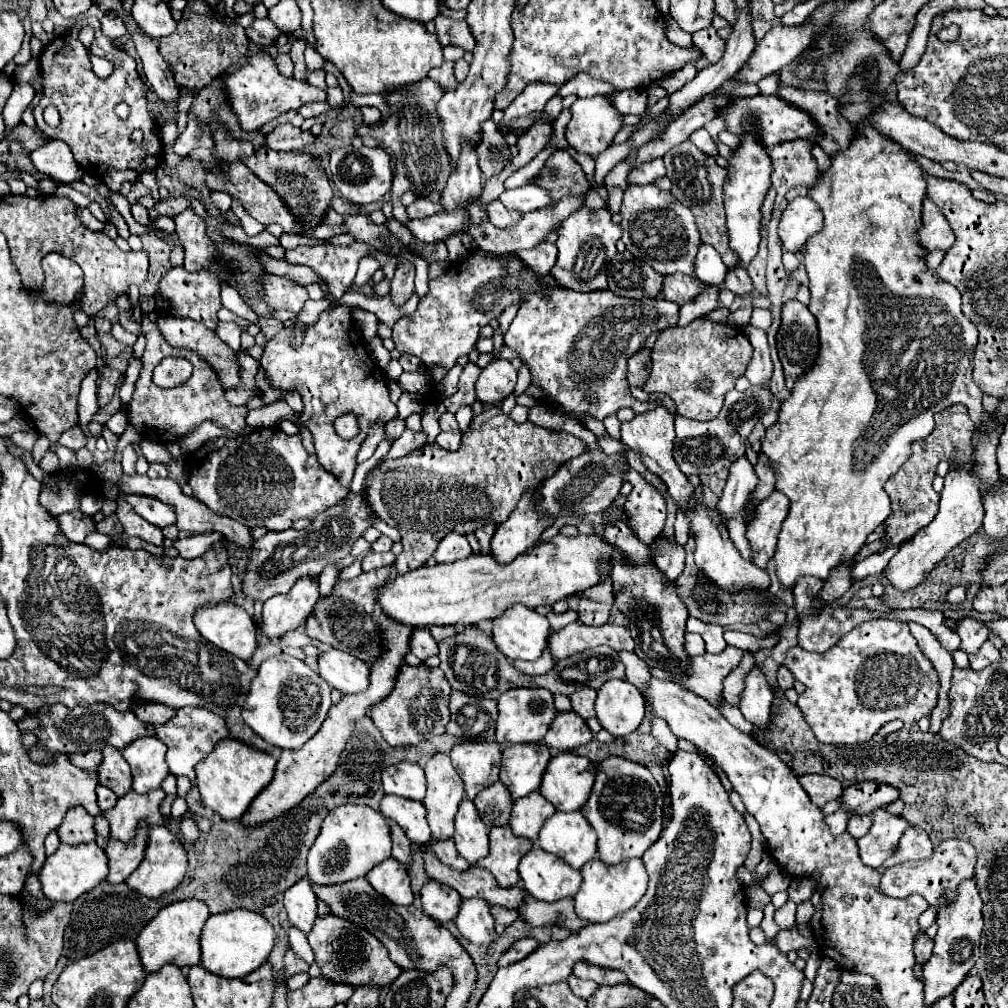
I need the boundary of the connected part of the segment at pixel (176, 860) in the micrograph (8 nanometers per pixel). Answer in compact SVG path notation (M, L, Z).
M163 825L159 827L151 827L149 835L147 835L147 849L145 849L145 857L141 861L141 865L127 877L127 885L133 891L139 891L145 897L159 897L165 891L173 891L179 887L179 883L183 881L183 875L187 871L187 853L183 849L183 843Z

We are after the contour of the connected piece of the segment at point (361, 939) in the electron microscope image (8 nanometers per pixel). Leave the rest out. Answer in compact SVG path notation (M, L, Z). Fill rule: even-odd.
M323 915L315 919L311 933L307 935L309 945L315 951L315 963L321 967L323 977L335 979L337 983L345 983L351 987L389 987L399 975L401 967L393 963L387 955L387 949L377 941L369 931L359 929L347 919L335 915Z

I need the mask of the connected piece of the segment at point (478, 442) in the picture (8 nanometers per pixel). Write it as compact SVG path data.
M499 405L485 409L481 415L473 417L469 429L463 433L461 447L457 451L437 451L435 445L425 445L419 453L409 457L401 457L395 461L383 463L367 481L365 495L379 519L387 525L395 527L401 533L403 551L395 559L395 571L399 575L419 569L433 555L437 543L447 533L473 533L485 523L501 525L507 521L509 513L519 503L521 495L529 487L537 487L543 479L551 477L561 463L577 457L585 451L585 443L563 431L549 431L533 425L531 421L515 423L509 415L505 415Z

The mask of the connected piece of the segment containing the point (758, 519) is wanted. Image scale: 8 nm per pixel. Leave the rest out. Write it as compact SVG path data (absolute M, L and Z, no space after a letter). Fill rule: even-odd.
M771 493L763 503L757 505L751 519L747 521L745 537L751 543L753 563L761 569L767 569L767 563L775 553L777 533L787 511L789 499L783 493Z

